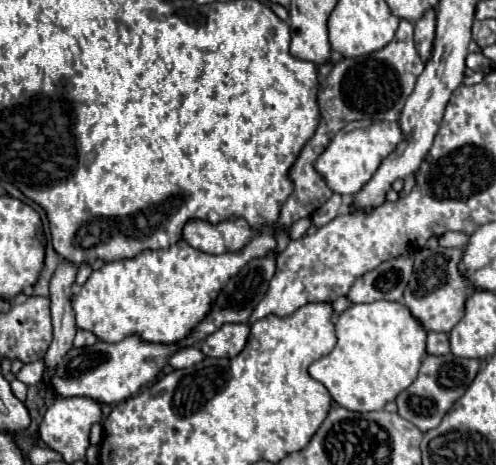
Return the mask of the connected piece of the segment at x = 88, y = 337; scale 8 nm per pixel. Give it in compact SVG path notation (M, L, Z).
M80 329L80 331L76 333L76 339L74 339L74 347L88 347L88 345L94 345L96 341L98 341L98 339L96 339L96 335L94 335L94 333Z

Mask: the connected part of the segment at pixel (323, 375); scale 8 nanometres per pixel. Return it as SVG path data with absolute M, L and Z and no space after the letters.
M374 301L366 305L350 305L336 317L336 347L310 365L310 375L320 381L332 395L332 399L350 411L378 411L388 401L394 401L398 393L414 383L422 357L426 357L426 329L400 301Z

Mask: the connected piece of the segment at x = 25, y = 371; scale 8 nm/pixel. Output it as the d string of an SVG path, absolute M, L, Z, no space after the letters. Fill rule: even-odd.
M40 359L40 361L36 361L36 363L24 365L22 371L16 375L16 379L20 379L20 381L26 383L26 385L36 385L36 383L40 383L42 373L44 373L44 363L42 363L42 359Z

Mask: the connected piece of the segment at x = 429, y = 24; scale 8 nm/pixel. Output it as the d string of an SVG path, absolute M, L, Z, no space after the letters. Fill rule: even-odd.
M432 9L426 11L424 17L414 23L414 43L416 43L416 49L424 63L432 57L434 29L436 29L436 13Z

